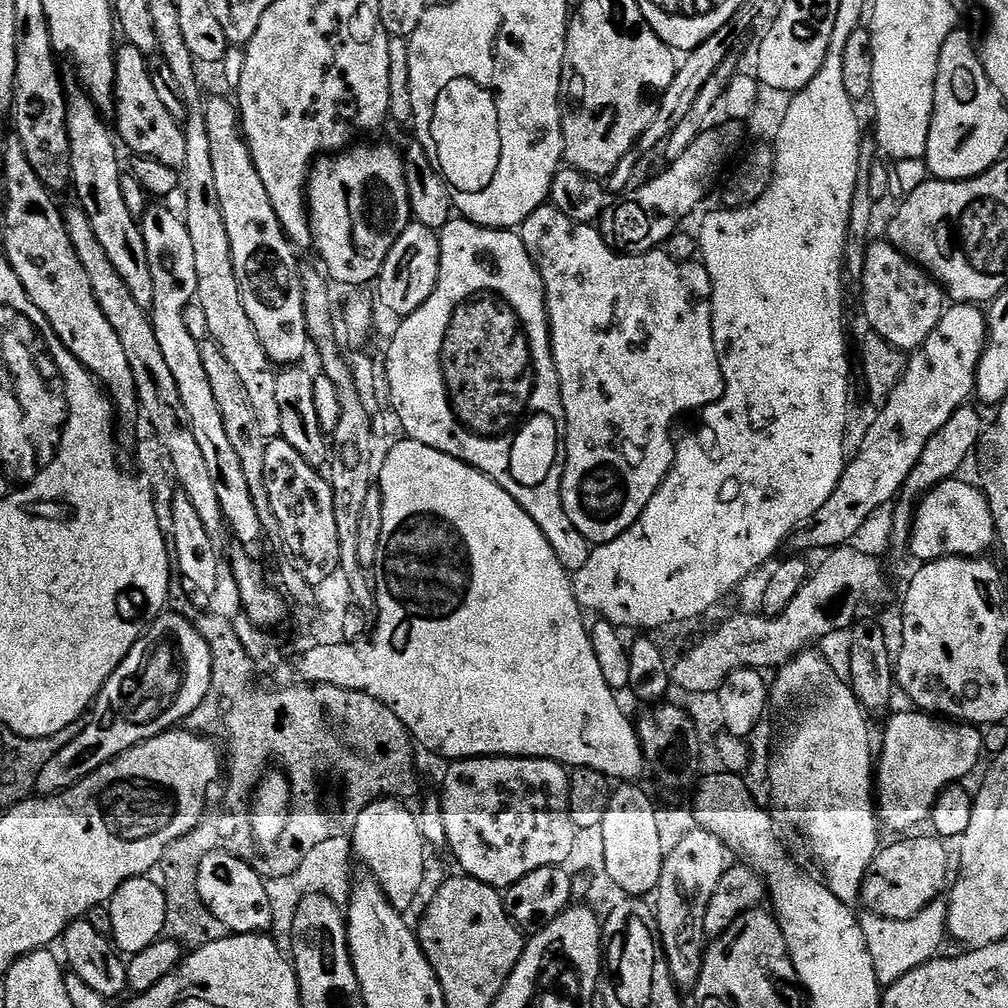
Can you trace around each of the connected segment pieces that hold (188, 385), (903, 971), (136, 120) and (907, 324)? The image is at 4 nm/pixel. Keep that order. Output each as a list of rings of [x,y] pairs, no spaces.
[[[153,206],[145,208],[142,227],[146,254],[150,258],[150,278],[154,278],[154,302],[150,309],[150,319],[158,338],[158,346],[162,346],[162,355],[174,373],[174,382],[178,382],[182,406],[186,406],[186,414],[190,414],[190,426],[202,449],[218,494],[218,502],[222,502],[222,514],[227,527],[236,535],[241,549],[256,550],[252,548],[258,547],[260,540],[265,539],[264,527],[258,518],[258,510],[254,510],[254,498],[250,498],[250,486],[246,483],[242,462],[226,434],[222,410],[218,410],[218,402],[214,402],[214,390],[210,390],[206,369],[202,366],[201,341],[195,340],[186,330],[183,318],[188,304],[196,300],[198,290],[198,266],[194,266],[194,245],[190,243],[190,230],[177,213],[175,216],[168,208]]]
[[[941,898],[930,902],[927,908],[909,920],[891,920],[864,914],[859,917],[859,922],[866,938],[866,950],[874,962],[874,974],[881,989],[885,989],[894,986],[898,978],[906,978],[910,970],[918,970],[918,966],[929,964],[941,955],[940,947],[948,936],[948,901]]]
[[[121,43],[116,53],[116,86],[114,89],[114,132],[119,143],[129,148],[137,157],[156,159],[163,166],[175,170],[183,169],[186,162],[186,138],[182,124],[175,120],[164,103],[158,98],[150,82],[148,61],[145,53],[133,44]]]
[[[886,240],[869,244],[860,283],[868,326],[903,352],[913,352],[924,344],[946,307],[946,296],[940,285]]]

